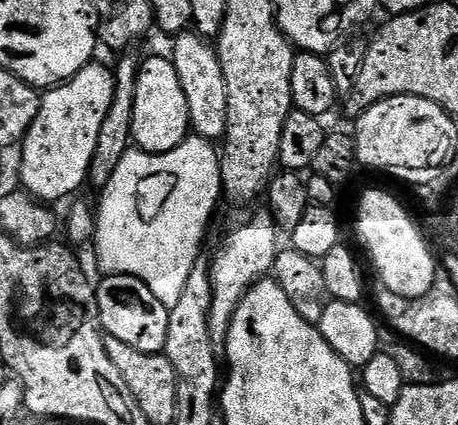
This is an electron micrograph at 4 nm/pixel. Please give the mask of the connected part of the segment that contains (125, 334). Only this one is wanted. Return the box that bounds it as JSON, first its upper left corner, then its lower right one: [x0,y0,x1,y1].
[95,275,169,355]

